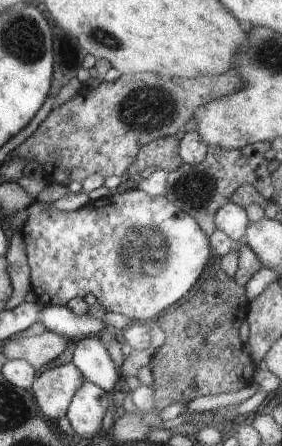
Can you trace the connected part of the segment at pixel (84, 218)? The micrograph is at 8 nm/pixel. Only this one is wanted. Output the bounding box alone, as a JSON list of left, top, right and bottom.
[21,188,211,322]

